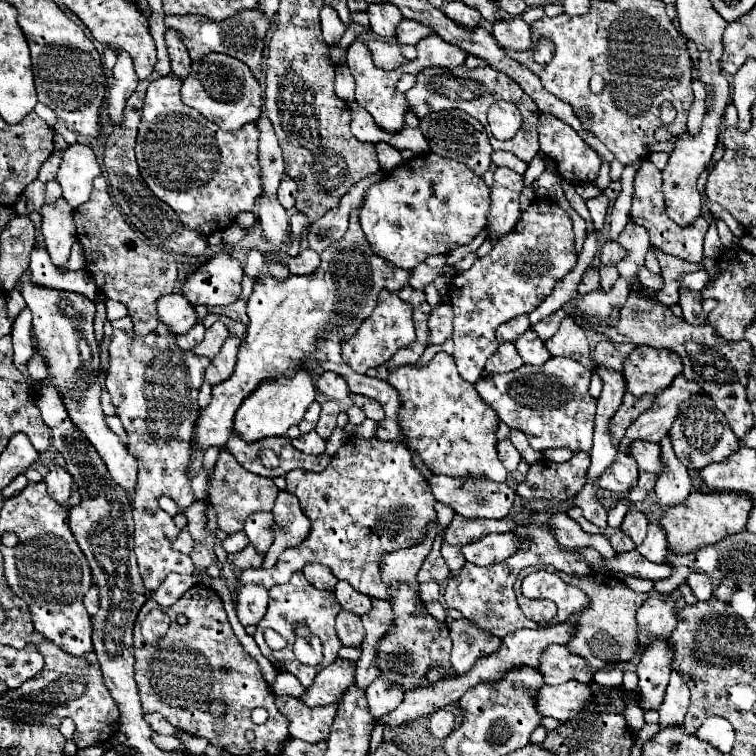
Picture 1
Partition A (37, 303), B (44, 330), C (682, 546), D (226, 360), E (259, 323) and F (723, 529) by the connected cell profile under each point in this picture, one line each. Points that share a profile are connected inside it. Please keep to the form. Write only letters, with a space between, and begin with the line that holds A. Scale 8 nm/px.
A B
C F
D
E

